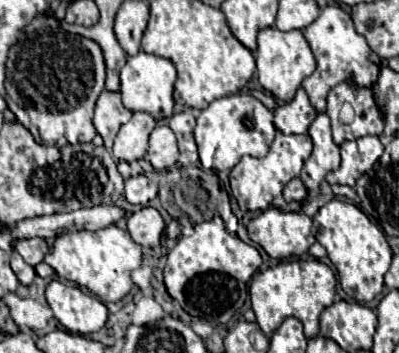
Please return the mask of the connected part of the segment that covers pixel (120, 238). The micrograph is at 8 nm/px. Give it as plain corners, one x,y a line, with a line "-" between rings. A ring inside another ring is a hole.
110,225
98,231
76,231
60,235
44,261
56,271
58,277
86,287
102,301
120,301
132,289
132,271
142,265
142,247
130,239
128,231

